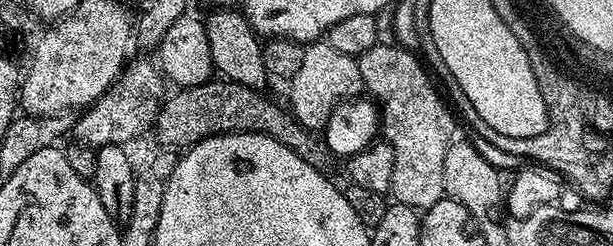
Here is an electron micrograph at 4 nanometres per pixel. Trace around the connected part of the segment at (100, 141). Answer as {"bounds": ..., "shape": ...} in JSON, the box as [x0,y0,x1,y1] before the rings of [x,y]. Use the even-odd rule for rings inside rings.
{"bounds":[73,59,164,149],"shape":[[[138,59],[127,62],[118,80],[97,101],[75,118],[73,138],[95,149],[104,145],[128,145],[153,128],[158,109],[164,102],[164,76],[153,62]],[[154,66],[154,67],[153,67]]]}

